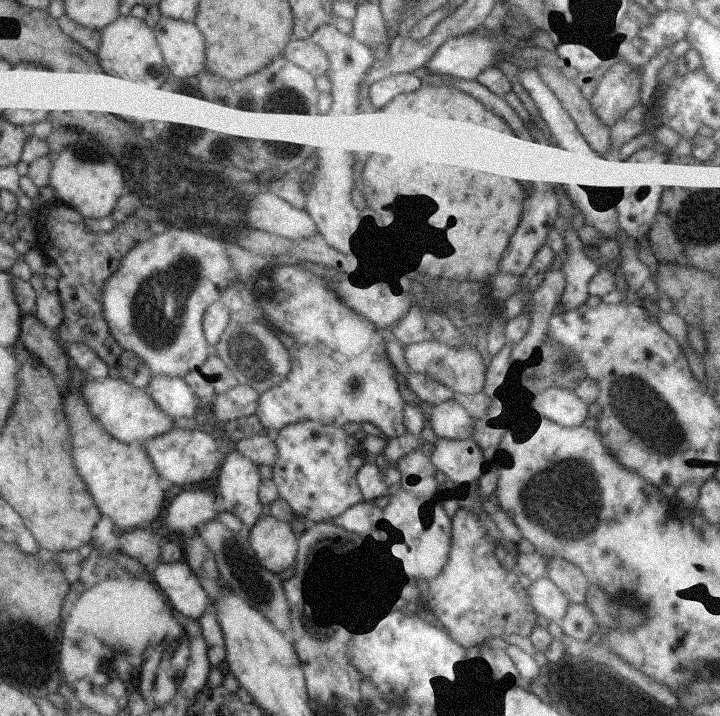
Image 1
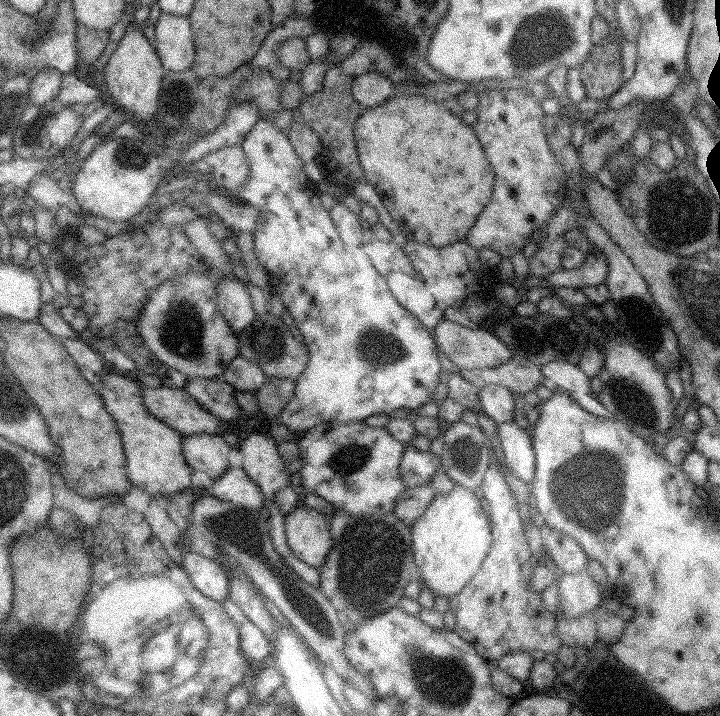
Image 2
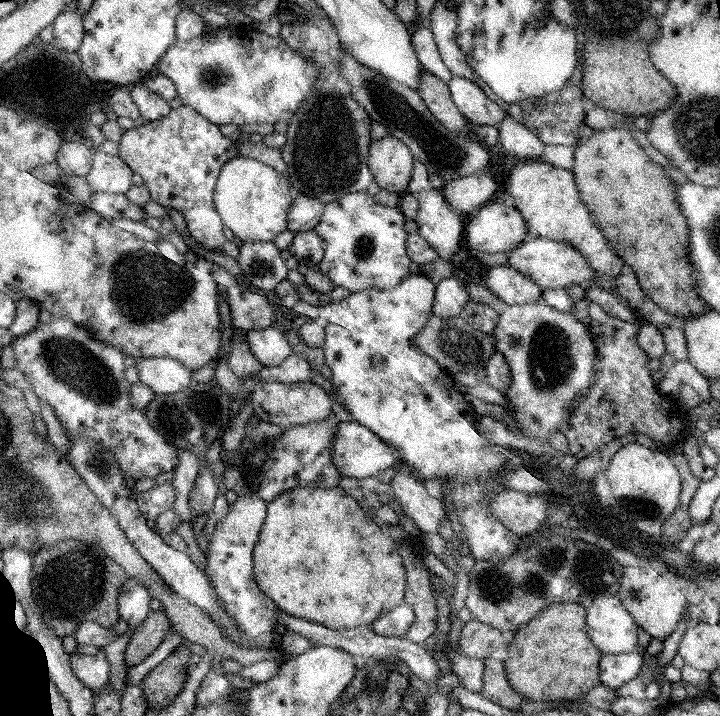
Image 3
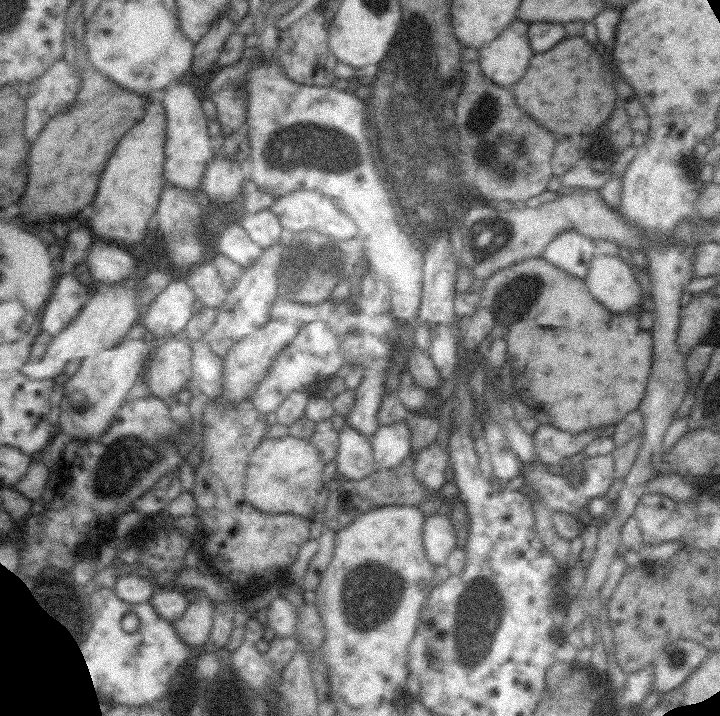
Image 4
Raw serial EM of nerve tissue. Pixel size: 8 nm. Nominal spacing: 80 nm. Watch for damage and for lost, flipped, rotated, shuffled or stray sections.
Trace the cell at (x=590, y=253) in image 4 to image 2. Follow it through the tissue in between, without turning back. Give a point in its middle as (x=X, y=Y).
(x=369, y=90)

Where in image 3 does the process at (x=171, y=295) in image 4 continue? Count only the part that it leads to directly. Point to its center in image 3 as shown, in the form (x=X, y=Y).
(x=439, y=227)

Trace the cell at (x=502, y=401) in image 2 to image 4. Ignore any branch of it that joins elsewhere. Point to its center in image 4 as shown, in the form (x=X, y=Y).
(x=391, y=446)

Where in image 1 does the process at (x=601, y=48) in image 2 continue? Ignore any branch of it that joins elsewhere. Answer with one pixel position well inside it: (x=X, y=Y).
(x=618, y=91)

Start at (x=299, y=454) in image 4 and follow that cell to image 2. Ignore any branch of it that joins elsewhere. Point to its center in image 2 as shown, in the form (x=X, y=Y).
(x=451, y=544)

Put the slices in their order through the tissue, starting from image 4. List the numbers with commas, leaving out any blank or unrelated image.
4, 1, 3, 2

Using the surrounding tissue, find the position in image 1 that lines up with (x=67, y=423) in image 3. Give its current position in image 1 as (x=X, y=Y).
(x=673, y=370)

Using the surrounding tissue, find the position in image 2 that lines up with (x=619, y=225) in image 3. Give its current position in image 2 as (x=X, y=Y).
(x=94, y=418)

